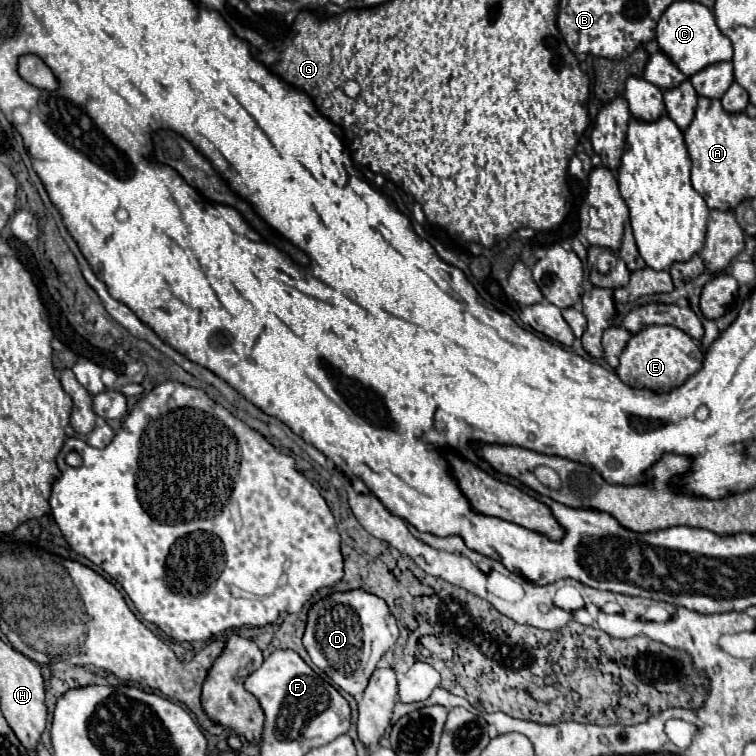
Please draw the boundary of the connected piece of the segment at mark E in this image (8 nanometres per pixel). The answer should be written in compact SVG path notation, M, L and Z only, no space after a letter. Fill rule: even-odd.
M646 326L644 330L640 330L640 334L634 334L628 340L620 356L620 366L616 368L616 374L628 386L650 388L650 390L670 390L674 386L680 386L690 374L700 370L702 358L704 358L702 348L698 348L698 344L680 328Z

